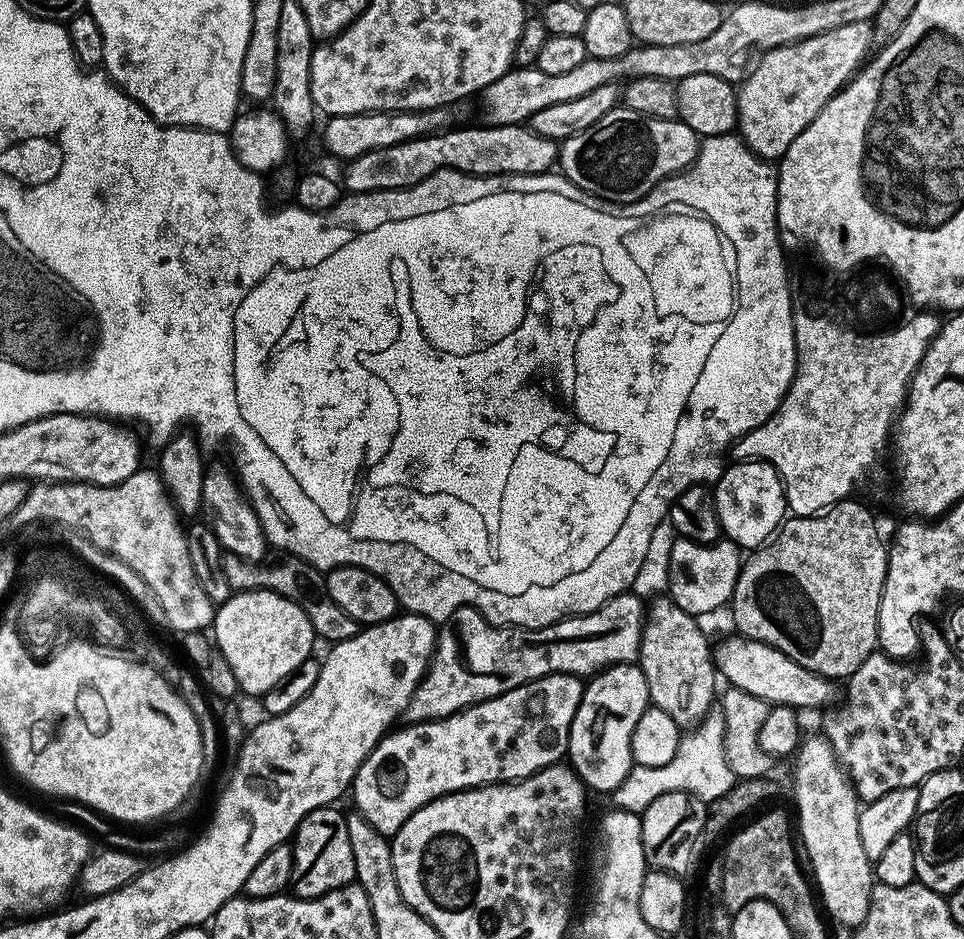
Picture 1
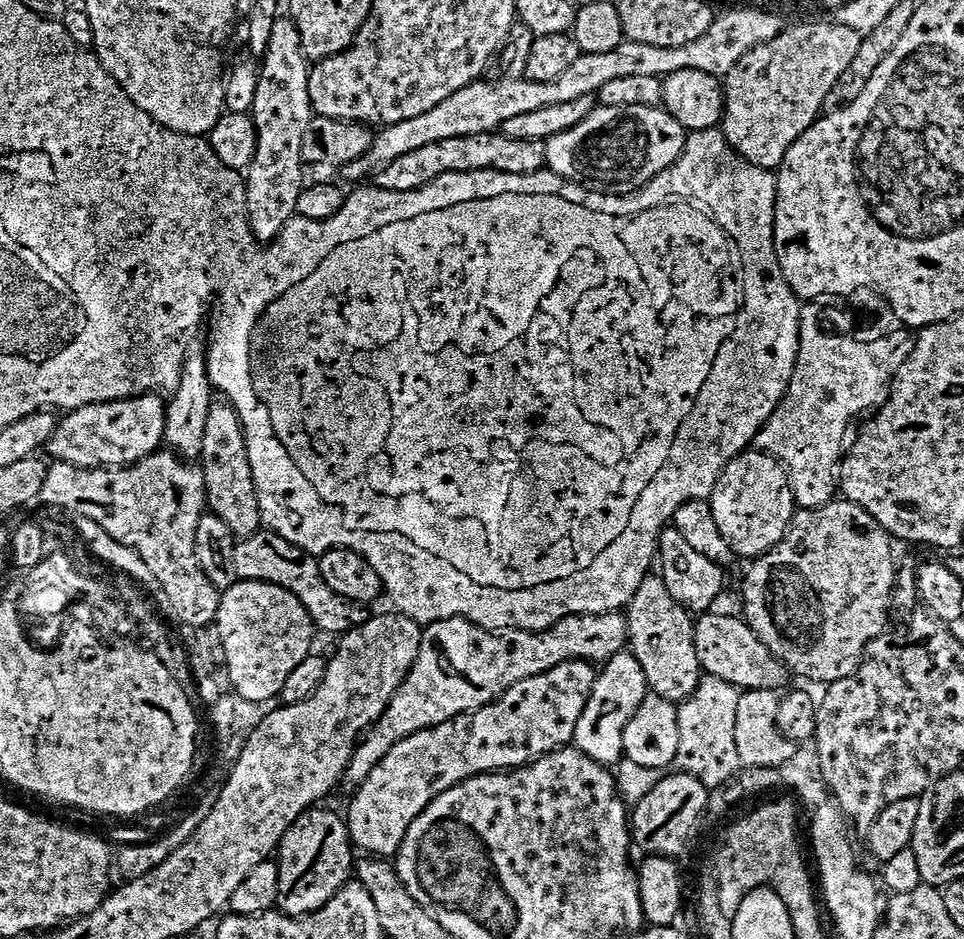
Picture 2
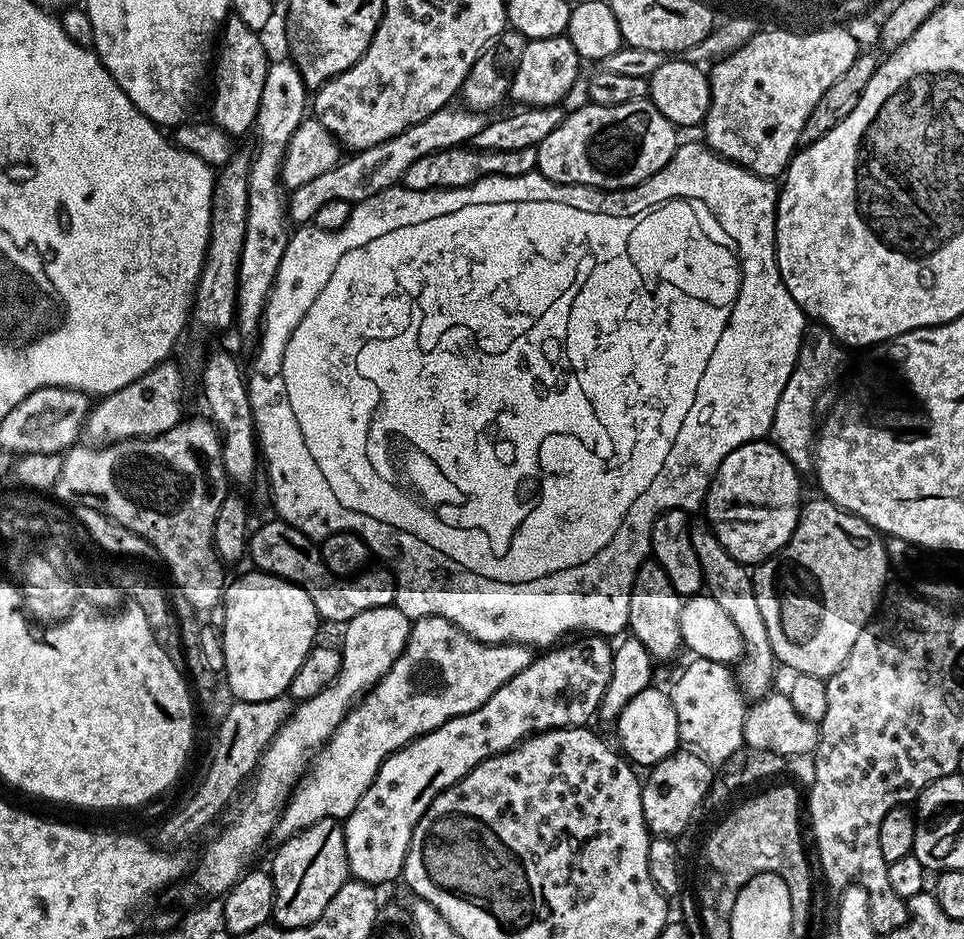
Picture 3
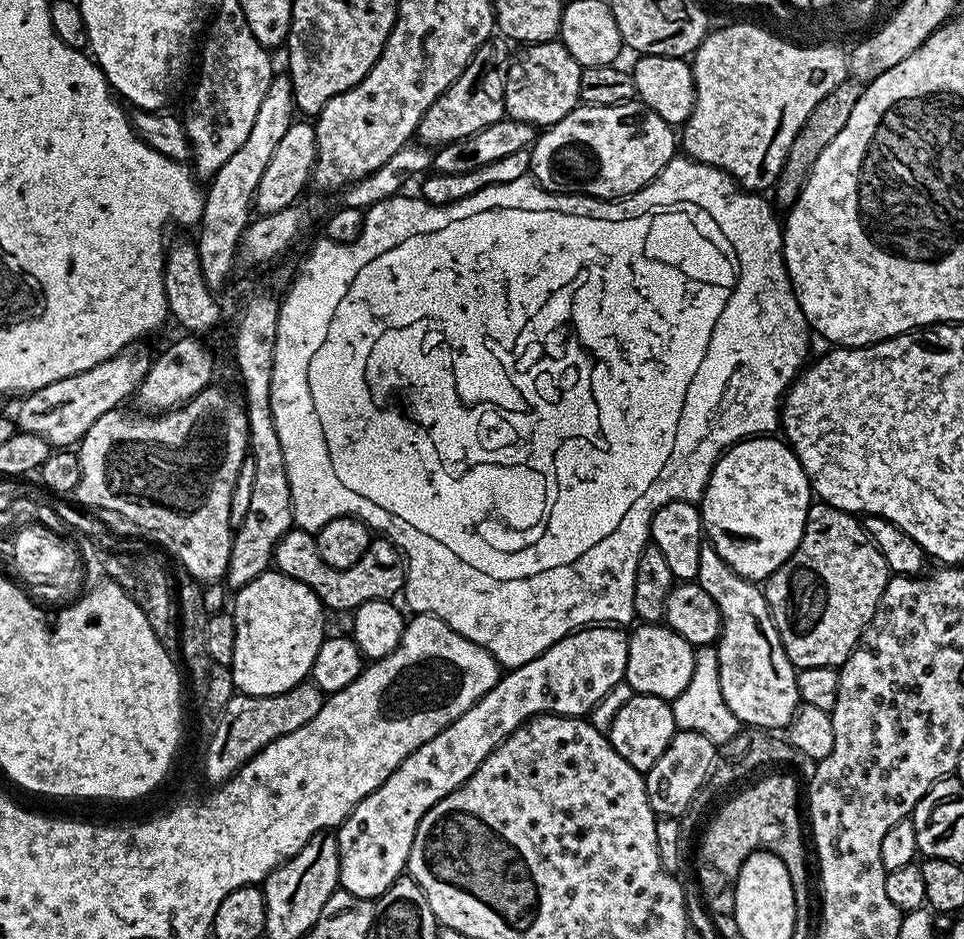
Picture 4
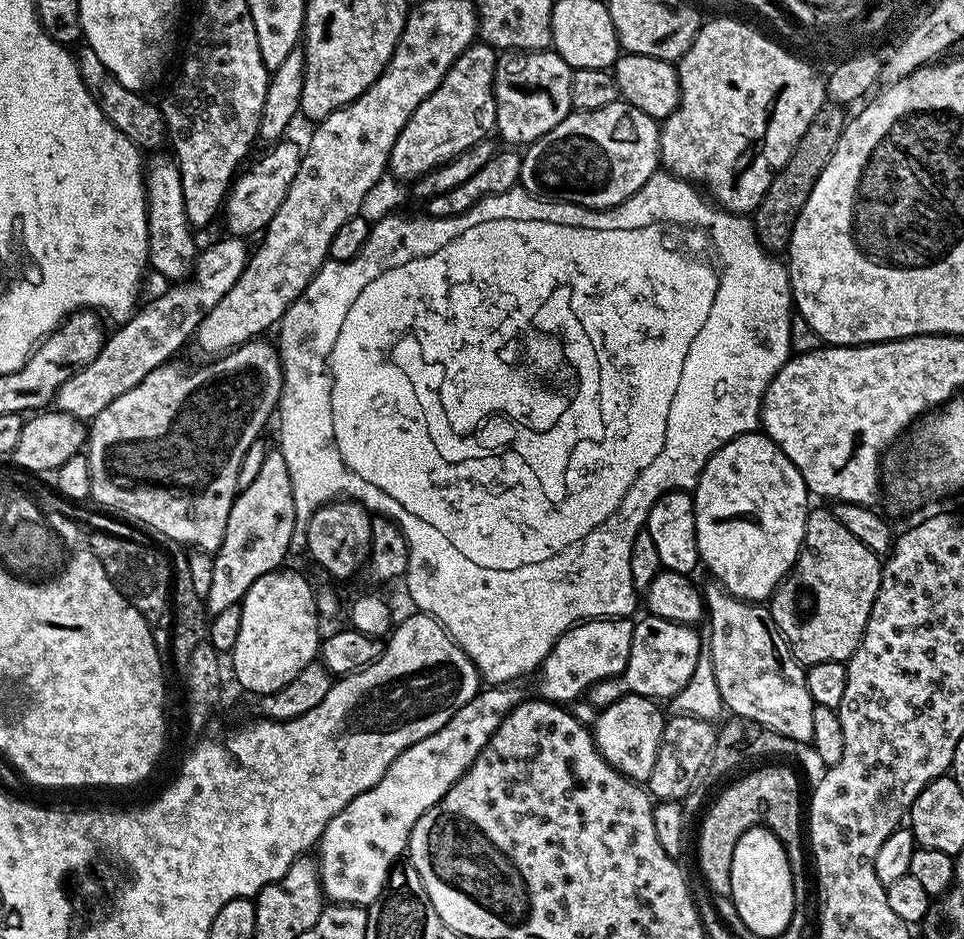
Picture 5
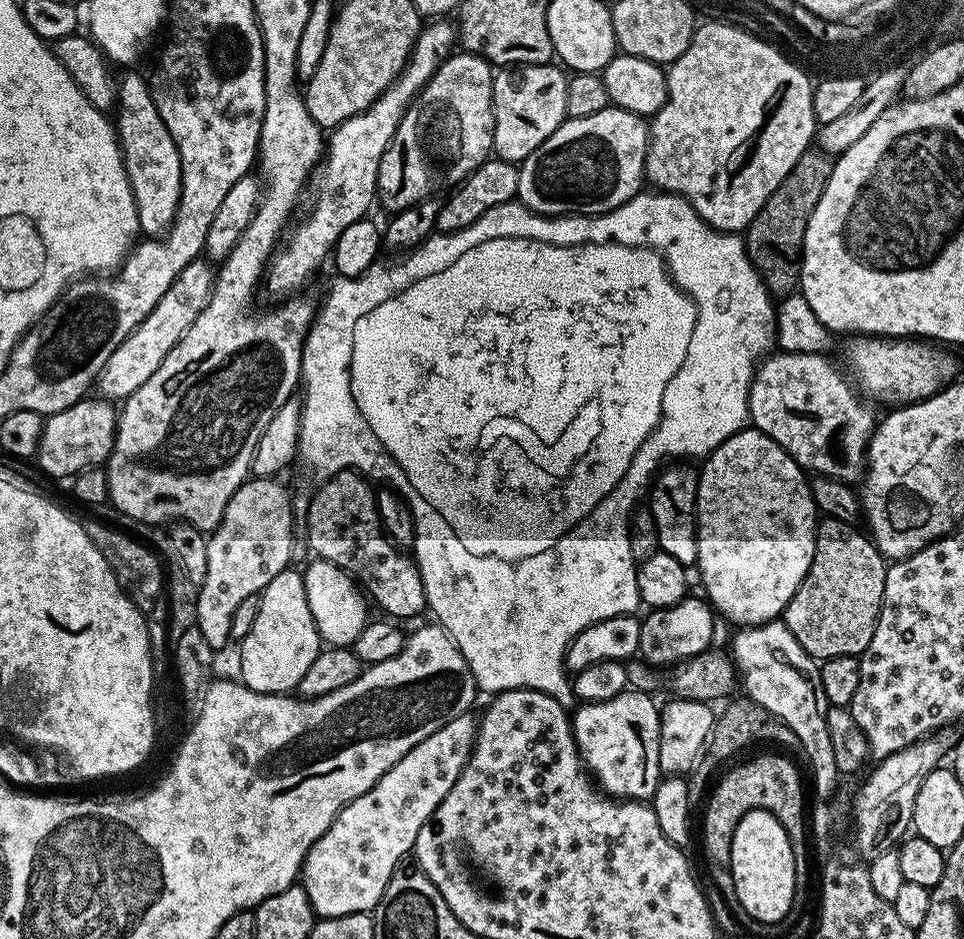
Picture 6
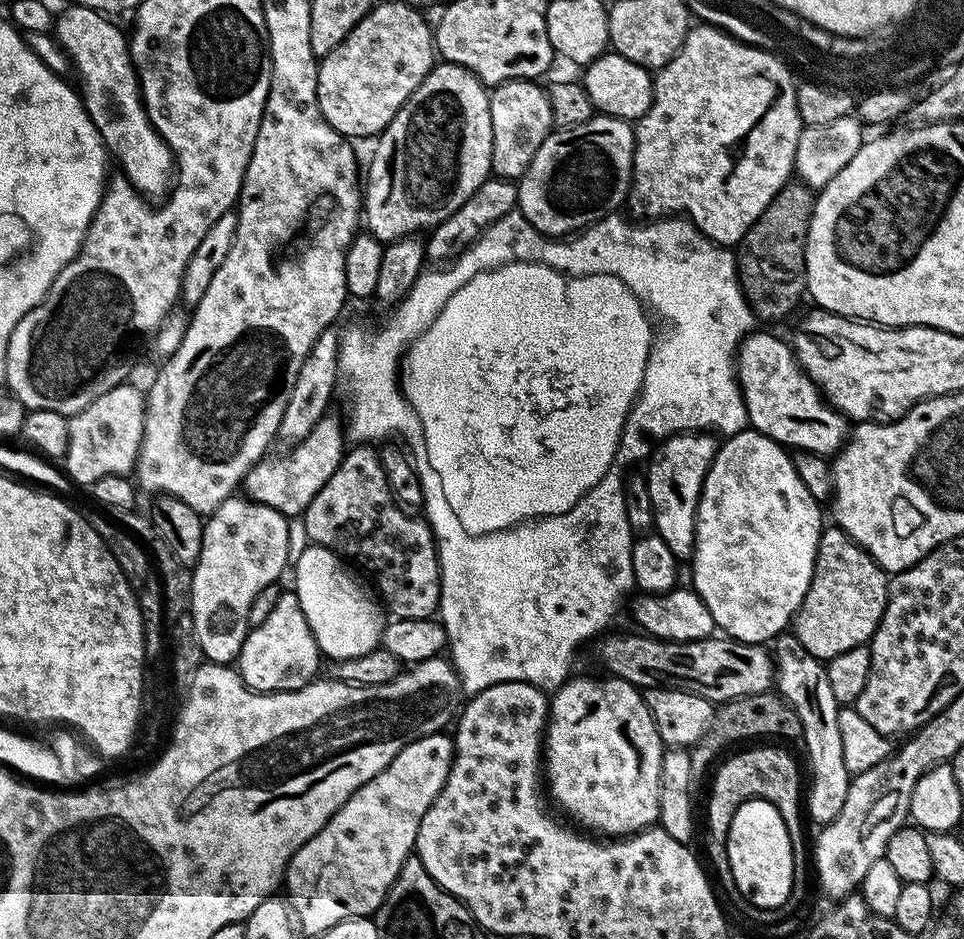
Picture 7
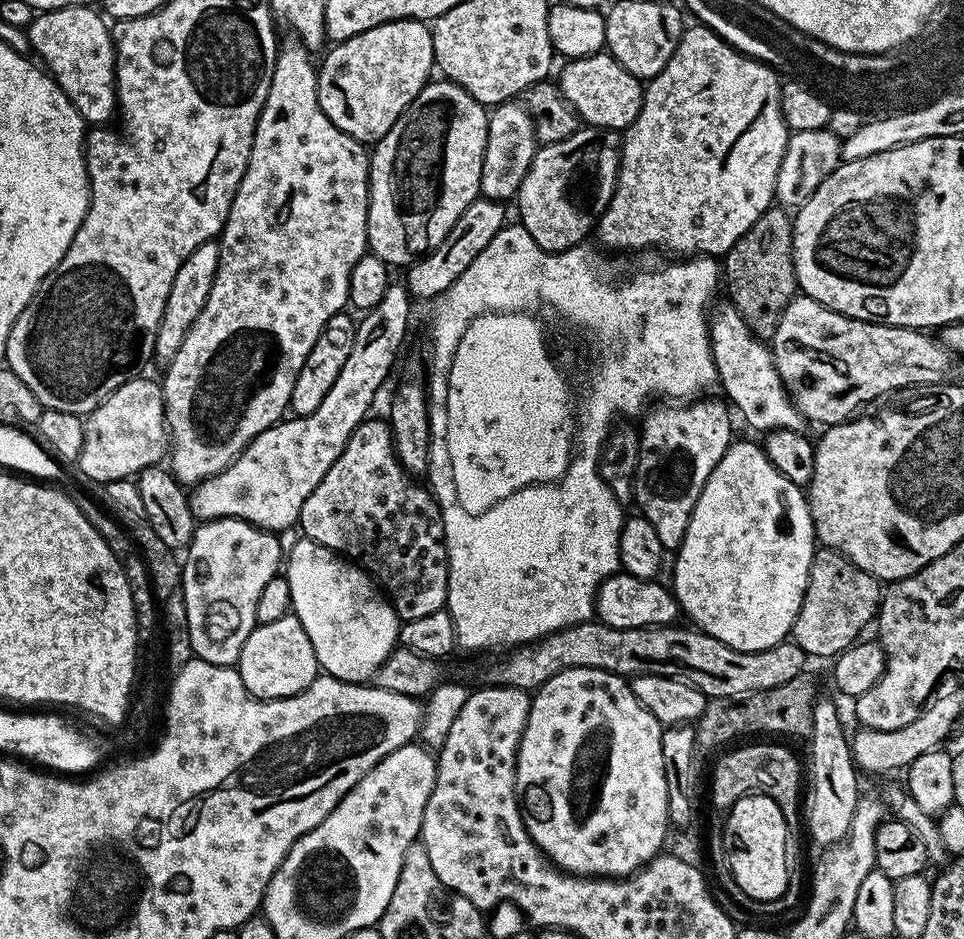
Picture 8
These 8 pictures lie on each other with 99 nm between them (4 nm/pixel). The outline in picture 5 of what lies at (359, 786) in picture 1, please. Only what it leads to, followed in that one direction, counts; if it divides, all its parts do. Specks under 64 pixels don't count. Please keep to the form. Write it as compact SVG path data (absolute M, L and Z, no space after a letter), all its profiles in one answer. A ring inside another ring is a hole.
M597 618L585 620L561 634L558 642L550 650L550 654L538 669L538 677L540 676L539 695L543 699L553 701L561 706L568 706L579 701L583 697L580 695L587 688L592 688L595 684L600 684L603 680L610 679L611 676L619 677L630 658L630 642L634 638L632 625L633 621L628 618ZM488 686L477 692L475 698L466 702L462 710L458 710L434 734L422 738L422 742L414 742L382 774L382 778L373 788L366 790L362 794L355 796L326 826L326 830L321 834L318 841L320 856L318 863L320 866L320 884L324 888L324 895L333 904L358 904L361 906L372 906L379 901L382 890L388 881L388 871L393 864L397 863L405 855L408 839L412 833L413 826L444 797L447 792L462 778L462 774L472 765L474 758L486 746L486 742L502 726L502 722L520 703L522 693L516 686Z

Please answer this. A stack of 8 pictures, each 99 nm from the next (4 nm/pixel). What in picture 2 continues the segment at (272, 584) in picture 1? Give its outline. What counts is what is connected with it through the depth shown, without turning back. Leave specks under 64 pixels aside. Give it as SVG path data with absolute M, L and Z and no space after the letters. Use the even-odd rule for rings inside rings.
M261 527L260 531L237 539L234 546L234 570L242 580L261 580L282 586L302 602L313 625L324 632L343 634L352 628L357 628L366 622L370 615L369 609L362 604L355 604L353 600L342 598L342 594L334 594L326 582L322 582L322 574L318 574L317 557L309 552L303 552L294 542L286 542L282 534L271 532Z

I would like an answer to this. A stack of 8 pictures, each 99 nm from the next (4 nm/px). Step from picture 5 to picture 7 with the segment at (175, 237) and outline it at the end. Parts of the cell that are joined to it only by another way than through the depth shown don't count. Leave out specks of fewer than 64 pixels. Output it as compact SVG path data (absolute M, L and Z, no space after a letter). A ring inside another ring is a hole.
M76 3L69 6L61 16L59 13L55 17L54 35L70 58L75 79L80 79L78 91L80 99L84 101L86 114L90 114L90 122L94 122L109 157L115 163L116 160L120 163L119 171L132 183L133 190L149 202L163 201L174 184L174 157L144 109L144 100L140 96L140 80L136 77L136 68L132 65L132 56L128 52L129 37L105 13Z

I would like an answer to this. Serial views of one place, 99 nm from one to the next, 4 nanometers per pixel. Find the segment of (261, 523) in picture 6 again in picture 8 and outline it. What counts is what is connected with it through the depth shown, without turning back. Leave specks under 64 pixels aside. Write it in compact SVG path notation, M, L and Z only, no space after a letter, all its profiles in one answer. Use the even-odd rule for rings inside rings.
M227 516L206 520L197 523L186 555L182 560L182 591L186 602L186 622L192 655L195 659L205 660L214 666L233 667L240 659L246 638L250 638L257 625L258 597L266 587L266 582L270 582L270 578L274 578L281 571L280 537L275 532L268 532L265 528L238 518Z

